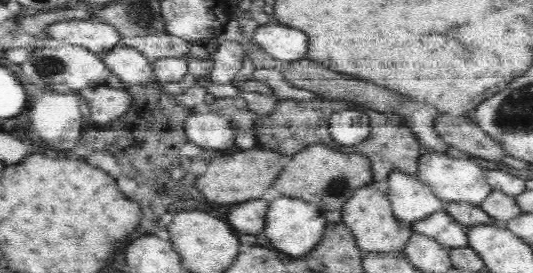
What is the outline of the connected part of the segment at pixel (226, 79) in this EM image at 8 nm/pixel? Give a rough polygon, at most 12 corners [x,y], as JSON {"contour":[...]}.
{"contour":[[223,42],[211,55],[214,67],[207,79],[231,84],[242,69],[240,44]]}

